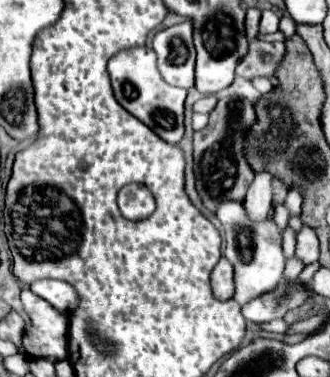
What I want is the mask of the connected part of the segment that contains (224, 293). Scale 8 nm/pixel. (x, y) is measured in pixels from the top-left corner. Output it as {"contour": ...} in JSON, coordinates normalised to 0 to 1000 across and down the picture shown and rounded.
{"contour":[[[673,682],[661,692],[661,703],[648,708],[642,719],[642,735],[636,735],[636,756],[642,756],[642,777],[655,793],[667,798],[691,798],[703,788],[703,772],[709,772],[709,740],[703,740],[703,708],[691,698],[685,682]]]}

